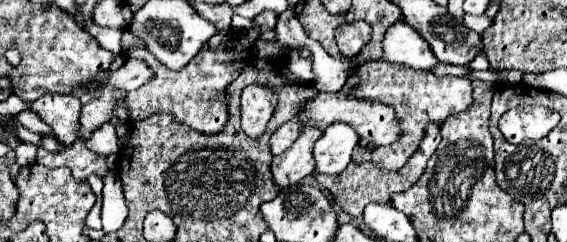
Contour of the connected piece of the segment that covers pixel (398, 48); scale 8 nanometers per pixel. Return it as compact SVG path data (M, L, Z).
M405 21L397 22L387 30L383 40L383 60L425 72L433 72L433 68L439 66L429 44Z

